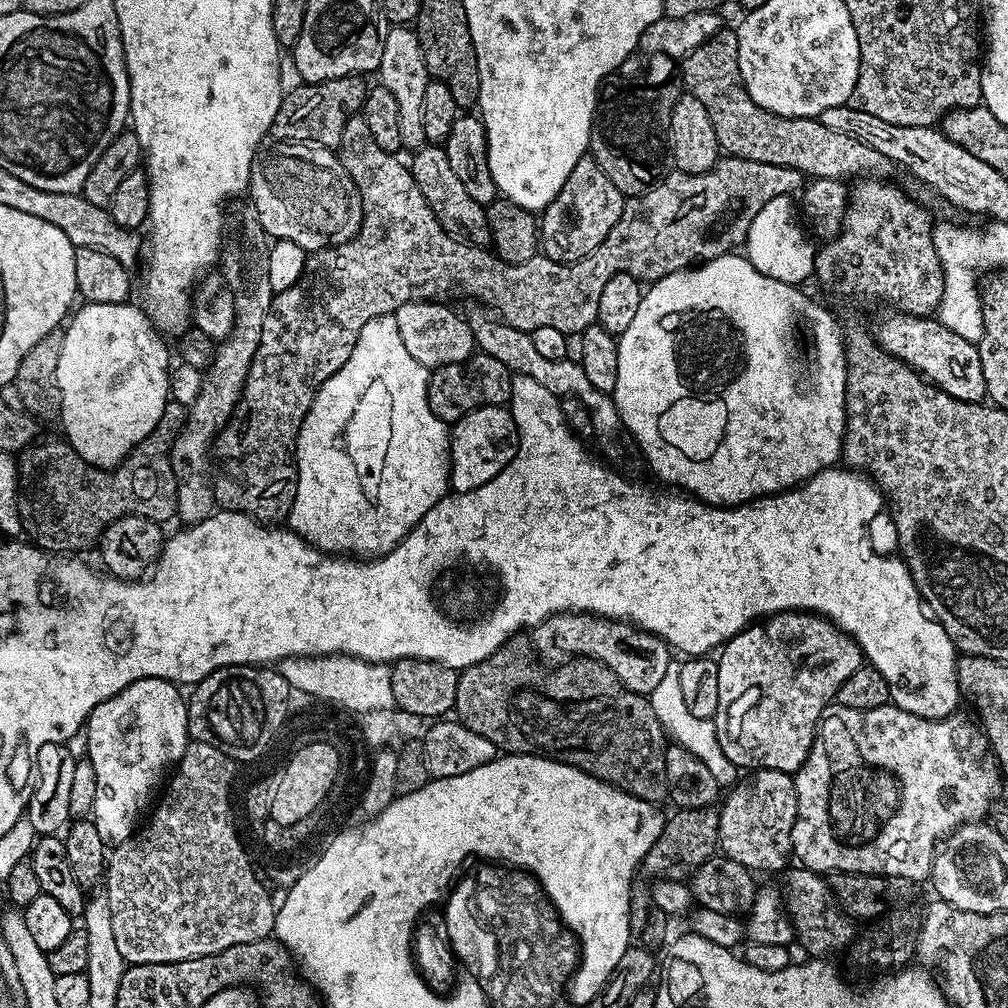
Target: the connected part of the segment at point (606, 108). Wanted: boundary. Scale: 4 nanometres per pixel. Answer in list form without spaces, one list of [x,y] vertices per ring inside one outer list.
[[[616,84],[599,93],[596,115],[592,118],[590,155],[625,198],[642,195],[670,171],[670,114],[674,114],[674,106],[682,94],[681,85],[676,84],[656,84],[653,88],[643,88],[640,84]]]

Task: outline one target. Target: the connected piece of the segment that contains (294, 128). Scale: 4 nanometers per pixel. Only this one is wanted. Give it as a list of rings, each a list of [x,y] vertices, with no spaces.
[[[358,76],[334,78],[321,84],[303,83],[300,89],[285,95],[272,123],[271,135],[280,142],[311,142],[321,148],[339,149],[342,130],[351,116],[363,109],[367,83]]]

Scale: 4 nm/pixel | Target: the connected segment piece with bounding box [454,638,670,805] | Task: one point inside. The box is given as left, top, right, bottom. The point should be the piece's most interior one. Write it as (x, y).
(580, 713)

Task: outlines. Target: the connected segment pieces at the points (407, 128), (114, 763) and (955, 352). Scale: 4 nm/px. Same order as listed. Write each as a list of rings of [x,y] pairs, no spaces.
[[[408,26],[389,27],[382,46],[382,62],[378,69],[379,83],[398,101],[398,130],[405,149],[415,150],[426,144],[426,130],[422,126],[422,101],[429,82],[428,67],[422,58],[422,46],[415,31]]]
[[[139,679],[138,682],[131,683],[126,690],[120,691],[118,695],[96,706],[88,718],[86,758],[93,764],[97,786],[90,816],[107,847],[113,848],[124,844],[135,835],[140,816],[151,805],[153,787],[157,784],[160,774],[168,766],[170,768],[179,763],[188,748],[190,743],[188,705],[185,697],[183,695],[180,697],[180,692],[181,689],[171,680]]]
[[[889,310],[870,326],[870,332],[884,352],[908,365],[929,384],[936,385],[946,394],[971,404],[983,401],[988,395],[986,378],[982,378],[980,349],[975,343],[941,324],[939,319],[912,316],[910,313]]]

